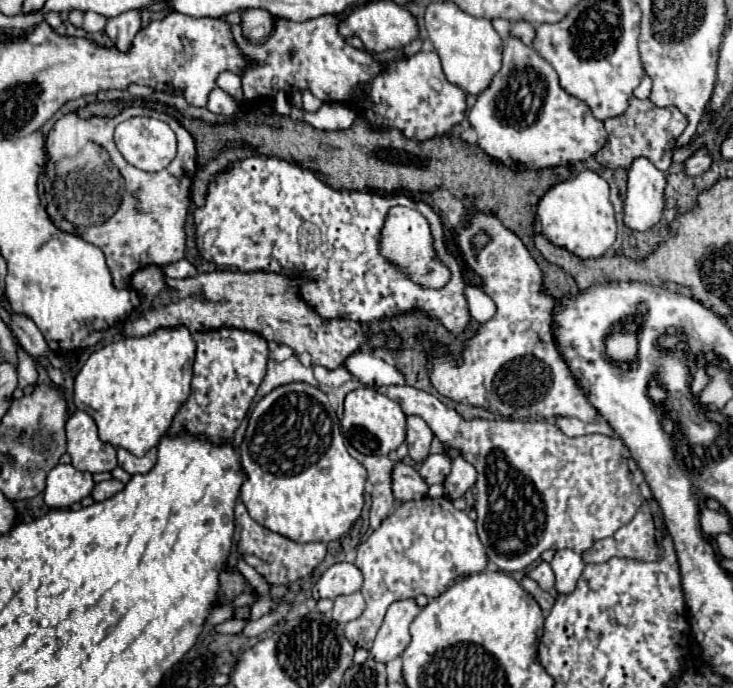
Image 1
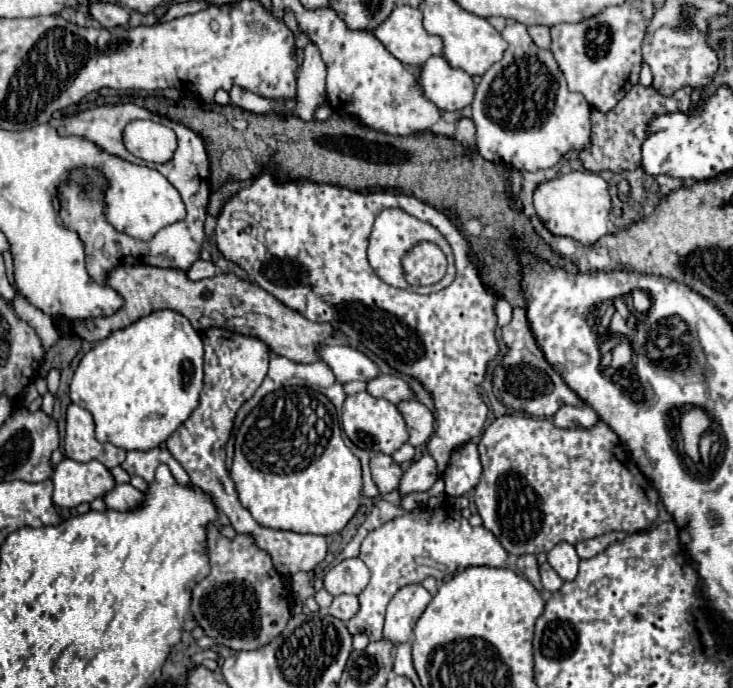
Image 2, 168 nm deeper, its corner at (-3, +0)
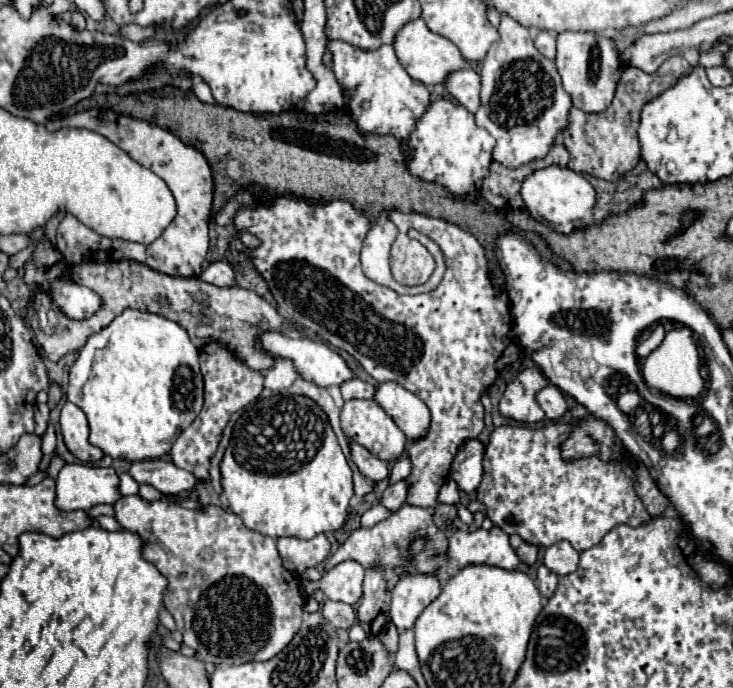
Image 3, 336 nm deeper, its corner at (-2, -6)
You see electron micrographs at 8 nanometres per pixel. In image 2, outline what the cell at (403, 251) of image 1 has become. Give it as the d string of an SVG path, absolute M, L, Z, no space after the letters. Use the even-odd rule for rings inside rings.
M388 208L384 212L378 214L376 222L374 222L374 228L372 228L372 234L370 234L370 240L368 240L368 262L372 266L372 270L376 272L376 276L380 280L384 280L386 284L390 286L396 286L396 288L402 288L402 290L408 290L408 292L416 292L416 294L430 294L430 292L438 292L442 288L446 288L454 276L456 276L456 268L454 268L454 256L452 256L452 250L450 250L450 244L446 242L446 238L434 228L430 226L428 222L422 222L414 216L408 216L404 210L400 208ZM418 242L434 242L436 246L440 246L440 250L446 254L448 258L448 272L446 276L438 282L438 284L432 284L432 286L410 286L406 280L404 280L404 274L402 274L402 266L400 266L400 258L404 256L404 252L408 252L414 244Z

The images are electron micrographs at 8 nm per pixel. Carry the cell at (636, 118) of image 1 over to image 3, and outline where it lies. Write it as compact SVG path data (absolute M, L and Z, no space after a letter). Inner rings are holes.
M683 56L667 58L655 74L645 74L643 70L629 66L621 76L613 104L605 112L589 114L579 108L571 108L571 128L563 132L565 148L571 154L569 168L609 182L617 182L617 176L629 174L637 166L637 126L643 106L689 74L691 64Z

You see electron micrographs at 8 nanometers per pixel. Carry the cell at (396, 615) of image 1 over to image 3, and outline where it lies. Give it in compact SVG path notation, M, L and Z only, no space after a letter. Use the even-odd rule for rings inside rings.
M405 574L391 592L391 622L399 632L411 630L419 614L439 596L441 586L433 576Z

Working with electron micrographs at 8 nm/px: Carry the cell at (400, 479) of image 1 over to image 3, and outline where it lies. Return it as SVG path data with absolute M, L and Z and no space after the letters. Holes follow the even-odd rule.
M351 444L351 456L353 456L353 462L357 464L359 472L365 478L369 478L371 482L381 482L381 480L389 478L387 462L379 460L377 456L373 456L367 448L363 448L359 444Z

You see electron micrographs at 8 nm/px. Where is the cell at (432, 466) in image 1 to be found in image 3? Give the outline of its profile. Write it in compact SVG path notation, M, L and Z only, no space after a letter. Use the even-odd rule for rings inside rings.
M399 480L399 482L391 484L391 486L383 492L381 504L395 512L395 510L399 510L399 508L405 504L407 492L409 492L409 482L407 482L407 480Z

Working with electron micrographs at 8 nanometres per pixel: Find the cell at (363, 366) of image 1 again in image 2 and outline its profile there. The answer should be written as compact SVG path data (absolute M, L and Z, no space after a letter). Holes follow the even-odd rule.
M322 344L318 348L318 356L324 364L330 366L338 382L350 382L350 380L370 380L378 376L378 366L368 360L362 352L350 348L350 346L336 346L336 344Z

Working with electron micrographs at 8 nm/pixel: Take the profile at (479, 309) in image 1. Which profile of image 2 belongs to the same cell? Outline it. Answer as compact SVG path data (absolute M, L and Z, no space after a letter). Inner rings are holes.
M500 298L500 300L498 300L496 316L498 316L498 326L500 326L500 328L502 328L502 326L506 326L506 324L512 320L512 306L510 306L504 298Z

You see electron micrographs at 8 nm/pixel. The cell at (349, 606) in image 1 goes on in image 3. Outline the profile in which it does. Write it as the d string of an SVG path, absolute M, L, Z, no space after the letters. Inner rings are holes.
M327 600L323 604L323 616L329 624L333 624L335 628L351 628L355 624L355 610L353 606L345 604L345 602L333 602Z

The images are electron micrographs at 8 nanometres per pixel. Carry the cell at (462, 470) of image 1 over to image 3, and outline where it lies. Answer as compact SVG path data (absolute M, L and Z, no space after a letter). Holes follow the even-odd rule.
M467 440L463 448L457 452L453 466L451 466L451 478L457 482L459 490L463 492L475 492L481 478L483 478L483 452L485 446L479 440Z

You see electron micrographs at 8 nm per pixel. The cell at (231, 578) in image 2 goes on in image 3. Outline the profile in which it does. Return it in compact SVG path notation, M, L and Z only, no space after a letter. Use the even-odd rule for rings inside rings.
M135 494L121 496L113 508L121 528L137 532L145 540L143 558L169 578L165 608L175 618L177 628L181 628L183 644L191 646L203 662L231 666L253 660L271 660L291 642L301 626L303 594L297 576L291 578L291 572L283 568L273 538L249 530L237 514L215 506L207 506L207 512L197 512L171 500L149 502Z

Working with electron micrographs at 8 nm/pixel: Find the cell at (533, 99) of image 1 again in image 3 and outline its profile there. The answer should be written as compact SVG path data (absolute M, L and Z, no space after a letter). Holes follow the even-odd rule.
M509 16L501 18L499 42L495 42L481 68L481 106L475 122L495 140L493 160L507 168L521 168L547 156L555 138L569 128L571 96L563 90L561 76L553 60L539 54L529 30Z

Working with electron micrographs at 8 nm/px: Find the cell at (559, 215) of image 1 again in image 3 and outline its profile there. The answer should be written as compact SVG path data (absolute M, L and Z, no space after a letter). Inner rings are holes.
M549 166L549 168L537 170L523 182L521 196L525 200L529 214L537 222L549 226L559 234L571 234L573 230L585 230L595 224L595 218L593 218L593 208L597 202L595 188L583 174L573 172L569 168Z

